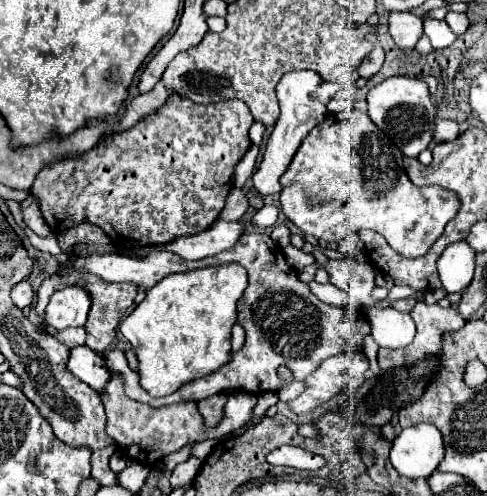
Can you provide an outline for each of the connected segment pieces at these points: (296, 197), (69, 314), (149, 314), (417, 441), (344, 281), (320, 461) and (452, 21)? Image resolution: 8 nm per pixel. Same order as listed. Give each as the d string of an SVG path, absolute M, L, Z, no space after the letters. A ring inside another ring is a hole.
M360 110L344 114L344 118L328 114L324 122L314 126L280 184L280 208L304 234L336 242L338 247L344 236L368 228L382 234L396 252L408 258L424 256L460 208L450 190L414 186L402 166L400 148Z
M66 286L52 294L50 304L46 306L46 320L56 330L64 330L68 326L84 326L90 306L92 298L86 288Z
M238 262L208 266L200 270L168 274L154 288L146 290L146 298L136 310L124 318L120 332L132 344L138 354L140 384L152 396L168 396L176 392L184 382L202 378L218 370L230 356L230 330L236 324L236 306L248 286L248 272Z
M420 422L404 428L392 442L390 462L404 478L428 478L444 458L442 434L436 426Z
M328 260L326 272L330 274L330 282L334 286L338 286L340 290L344 290L356 304L360 304L364 308L370 308L376 304L376 298L372 296L372 290L374 290L374 268L372 268L372 264L356 264L354 260Z
M280 446L266 460L272 466L294 466L304 470L320 470L324 466L324 458L320 454L312 454L304 448L294 446Z
M452 10L446 14L446 22L450 24L450 28L452 28L456 34L462 34L462 32L468 30L468 26L470 26L466 14L458 14L458 12L452 12Z

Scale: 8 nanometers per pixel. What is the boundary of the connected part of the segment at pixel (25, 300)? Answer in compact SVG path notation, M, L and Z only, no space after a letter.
M22 280L18 282L14 288L12 288L12 302L18 306L18 308L26 308L32 304L34 300L34 292L32 292L32 286L28 284L28 280Z

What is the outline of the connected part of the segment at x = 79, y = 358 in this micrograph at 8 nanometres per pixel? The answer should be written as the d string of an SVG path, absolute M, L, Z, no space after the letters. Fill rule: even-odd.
M74 346L70 352L72 354L70 354L68 370L74 372L78 378L82 378L88 386L96 388L96 392L100 392L110 378L104 358L92 352L88 346Z

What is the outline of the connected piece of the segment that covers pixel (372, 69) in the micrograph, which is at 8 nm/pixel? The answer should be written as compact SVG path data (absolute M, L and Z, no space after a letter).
M376 46L376 48L368 54L368 58L364 58L364 62L360 64L358 72L360 72L362 78L372 78L372 76L382 68L382 64L384 64L384 50L382 50L380 46Z

